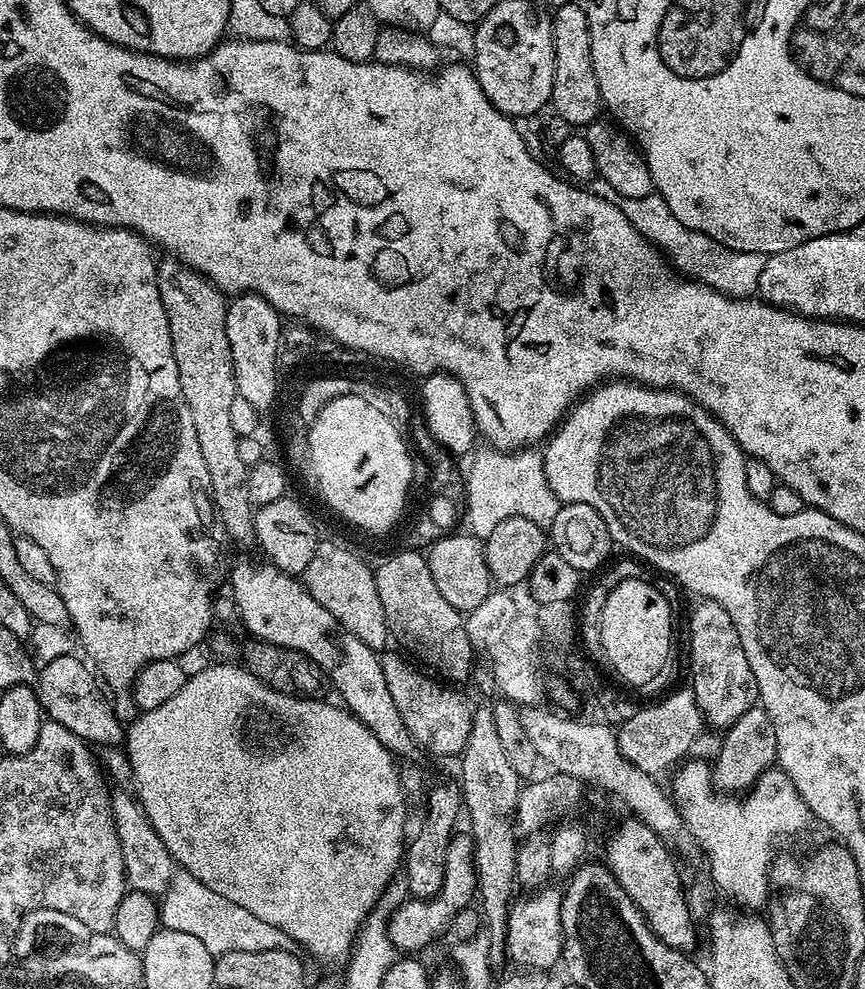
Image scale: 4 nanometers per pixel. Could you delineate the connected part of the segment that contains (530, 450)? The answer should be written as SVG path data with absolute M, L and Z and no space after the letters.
M484 446L484 449L478 452L479 450L465 475L461 533L484 539L500 522L512 517L528 518L542 529L551 529L562 502L545 478L543 451L532 446L512 451Z

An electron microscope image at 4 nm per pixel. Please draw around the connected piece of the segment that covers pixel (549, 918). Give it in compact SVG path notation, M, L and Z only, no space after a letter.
M544 886L525 900L517 899L508 909L506 956L524 970L549 970L561 963L564 954L564 935L560 925L561 889Z

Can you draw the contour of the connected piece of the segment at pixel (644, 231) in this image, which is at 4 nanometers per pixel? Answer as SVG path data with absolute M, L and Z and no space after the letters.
M658 195L646 198L619 197L618 203L622 214L630 218L630 224L638 234L642 234L651 244L655 244L661 253L670 261L673 268L693 281L710 286L714 290L723 292L726 296L748 298L759 289L762 266L766 266L768 257L760 252L743 252L730 250L714 238L702 234L698 230L690 230L690 226L682 226L670 206Z

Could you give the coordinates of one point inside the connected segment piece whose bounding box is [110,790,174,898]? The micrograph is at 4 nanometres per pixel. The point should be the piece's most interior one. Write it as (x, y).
(148, 867)

